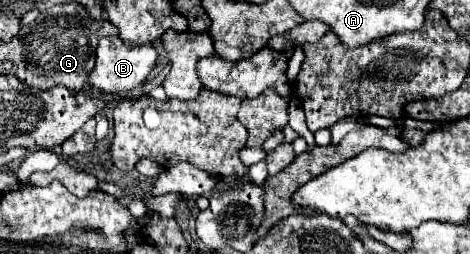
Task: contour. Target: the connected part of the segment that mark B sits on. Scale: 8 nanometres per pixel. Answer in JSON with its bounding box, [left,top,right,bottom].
[88,37,158,93]

